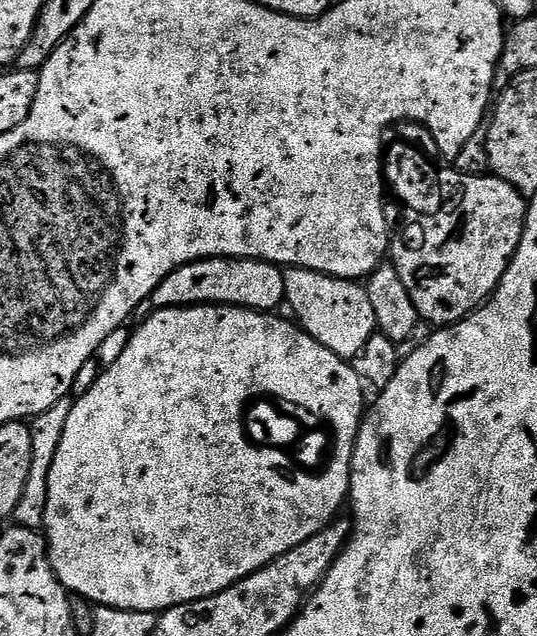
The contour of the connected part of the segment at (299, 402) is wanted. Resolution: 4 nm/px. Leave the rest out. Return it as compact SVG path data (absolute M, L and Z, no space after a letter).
M205 304L202 306L171 306L169 310L151 311L152 315L133 332L128 338L128 343L120 350L120 355L97 376L92 382L92 387L79 399L72 403L70 417L66 419L66 428L62 431L62 440L58 444L57 454L54 456L53 466L50 468L48 480L48 495L45 502L45 514L43 529L46 533L46 545L48 558L52 562L52 570L56 573L64 589L72 594L80 594L96 606L113 606L123 610L137 610L138 612L150 612L156 614L181 606L187 602L197 602L203 598L214 596L226 588L230 588L236 582L242 581L246 576L258 572L264 566L268 566L278 556L290 552L298 544L302 544L310 536L314 536L323 530L337 517L340 505L345 505L348 498L348 481L352 475L352 450L356 446L356 437L360 431L360 420L366 413L366 401L364 402L365 383L360 381L351 365L345 359L334 356L330 348L318 344L318 340L310 337L305 330L300 329L295 321L287 322L284 318L275 318L272 312L258 310L246 310L243 306L217 306Z

